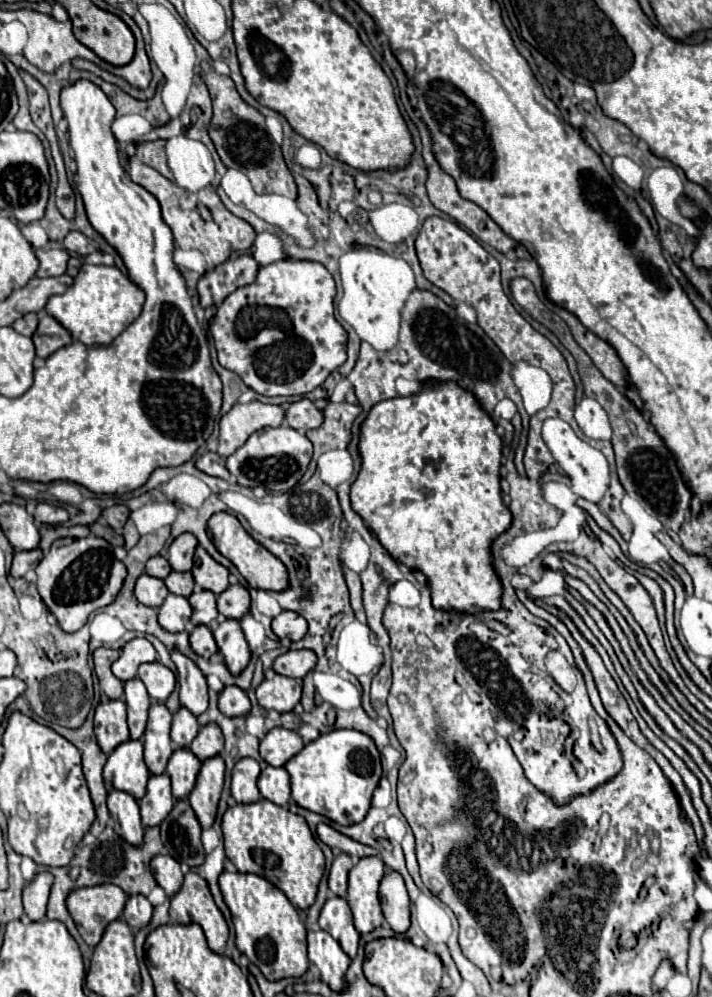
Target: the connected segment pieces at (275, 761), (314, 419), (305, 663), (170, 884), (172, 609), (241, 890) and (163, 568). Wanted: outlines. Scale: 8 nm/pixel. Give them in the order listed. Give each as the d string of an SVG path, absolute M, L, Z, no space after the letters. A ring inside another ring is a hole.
M273 728L261 740L261 758L269 766L285 766L303 748L303 740L297 732L285 728Z
M307 398L293 402L287 412L285 412L285 420L287 424L297 430L299 434L305 434L311 428L319 428L323 424L323 414L319 408L315 408L315 404Z
M289 650L281 654L273 662L273 670L281 676L289 678L303 678L307 672L311 672L317 664L317 656L311 650Z
M155 856L151 860L151 870L157 884L167 892L167 896L173 896L181 888L183 872L171 856Z
M169 594L163 602L163 606L159 608L159 624L167 630L167 632L183 632L189 630L189 618L191 618L191 606L187 602L187 598L183 596L175 596Z
M231 874L219 876L223 900L233 916L237 932L237 948L263 972L267 980L299 978L307 972L307 930L299 920L295 906L271 882L257 874Z
M153 556L151 560L147 560L147 570L145 574L153 576L153 578L167 578L171 574L171 566L163 556Z

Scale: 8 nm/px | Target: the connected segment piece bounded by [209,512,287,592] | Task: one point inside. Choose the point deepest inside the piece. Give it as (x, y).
(261, 569)

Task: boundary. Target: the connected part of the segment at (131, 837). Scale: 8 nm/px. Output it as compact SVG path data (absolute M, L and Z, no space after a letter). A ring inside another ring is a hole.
M113 790L107 798L107 806L113 818L113 830L117 836L127 840L131 846L143 844L143 824L139 816L139 804L127 792Z

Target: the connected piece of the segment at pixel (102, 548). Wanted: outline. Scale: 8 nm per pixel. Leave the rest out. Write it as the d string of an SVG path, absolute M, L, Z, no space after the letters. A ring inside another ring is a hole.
M89 534L87 538L79 540L55 540L51 544L49 554L45 554L39 566L35 568L35 574L37 592L43 598L45 606L57 618L61 630L71 634L85 626L91 612L115 600L127 578L127 568L113 556L113 546L107 540Z

